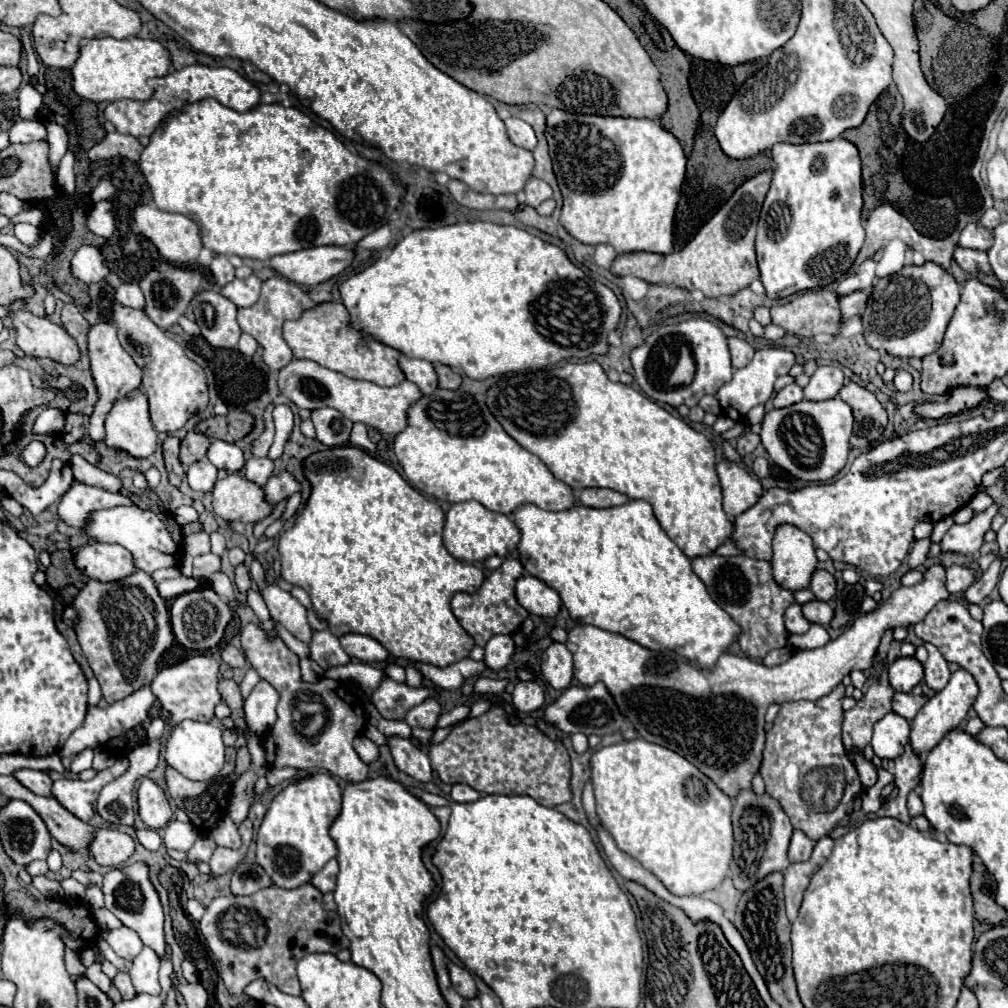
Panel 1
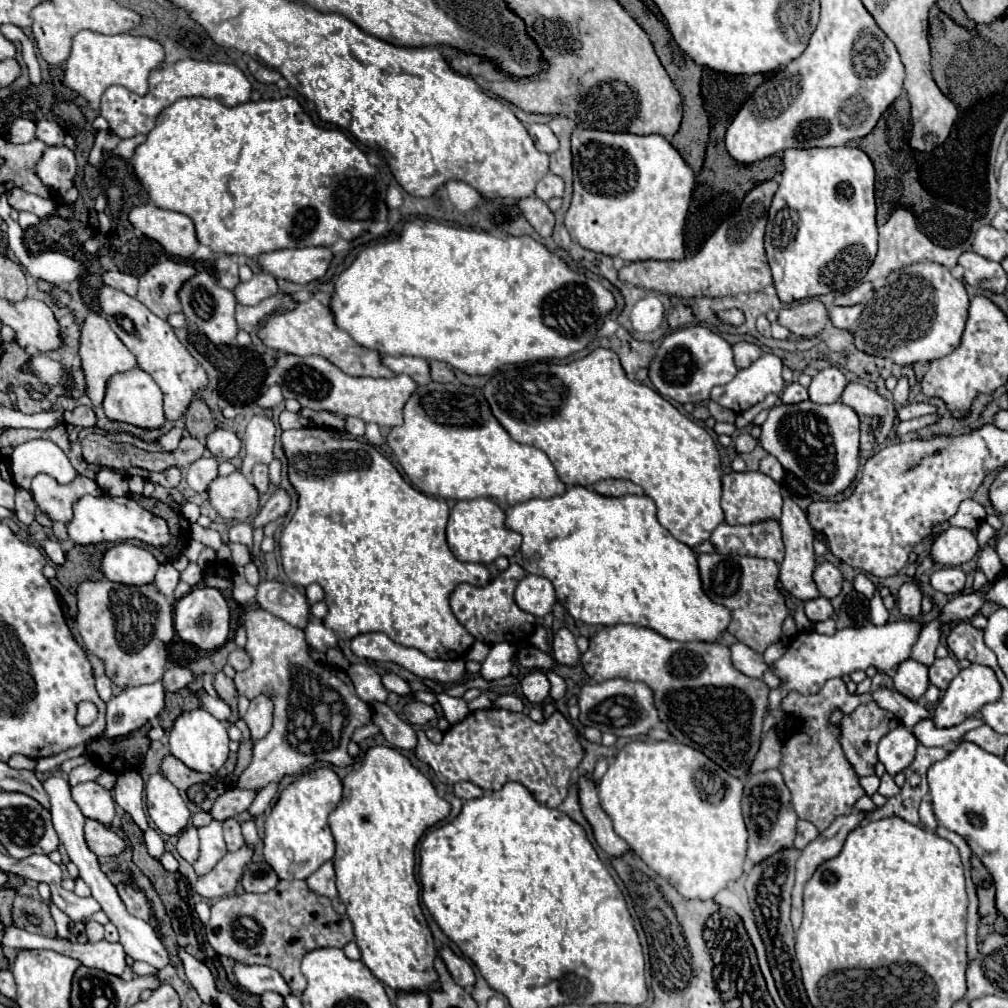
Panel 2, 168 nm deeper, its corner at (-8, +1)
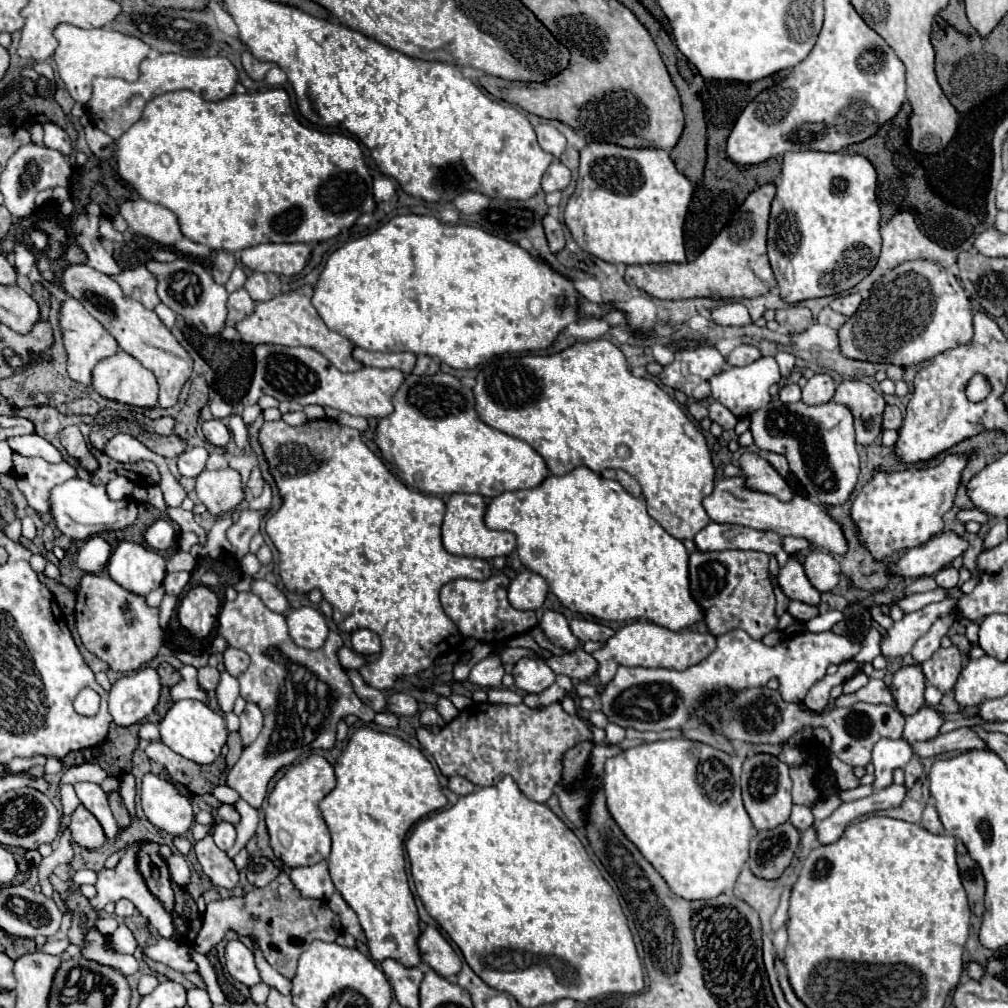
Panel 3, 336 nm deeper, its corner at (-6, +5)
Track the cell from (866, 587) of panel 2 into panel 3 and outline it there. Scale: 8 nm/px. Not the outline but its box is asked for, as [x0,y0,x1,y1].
[871,605,893,629]

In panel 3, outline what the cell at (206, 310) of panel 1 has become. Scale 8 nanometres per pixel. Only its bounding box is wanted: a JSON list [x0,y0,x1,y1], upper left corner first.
[147,259,227,335]

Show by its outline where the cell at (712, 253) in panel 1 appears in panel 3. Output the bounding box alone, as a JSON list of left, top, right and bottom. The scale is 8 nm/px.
[627,183,775,299]

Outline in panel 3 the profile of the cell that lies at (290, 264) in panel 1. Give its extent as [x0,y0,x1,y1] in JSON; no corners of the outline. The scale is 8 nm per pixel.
[241,243,313,277]

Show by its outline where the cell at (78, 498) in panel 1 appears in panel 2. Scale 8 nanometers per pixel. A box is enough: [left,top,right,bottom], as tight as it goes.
[31,473,101,523]

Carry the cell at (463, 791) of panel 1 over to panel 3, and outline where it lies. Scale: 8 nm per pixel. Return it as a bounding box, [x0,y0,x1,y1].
[449,777,475,795]

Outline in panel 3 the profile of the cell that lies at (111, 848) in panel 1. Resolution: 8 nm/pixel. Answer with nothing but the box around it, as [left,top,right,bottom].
[71,805,107,849]

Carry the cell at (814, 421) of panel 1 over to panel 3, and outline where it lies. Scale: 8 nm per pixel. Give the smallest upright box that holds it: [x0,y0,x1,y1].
[751,401,859,505]

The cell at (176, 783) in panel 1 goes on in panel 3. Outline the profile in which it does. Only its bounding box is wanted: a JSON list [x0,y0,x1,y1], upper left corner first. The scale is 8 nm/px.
[145,741,223,795]

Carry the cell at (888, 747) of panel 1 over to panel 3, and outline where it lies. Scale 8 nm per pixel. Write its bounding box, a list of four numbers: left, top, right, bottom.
[873,739,913,791]

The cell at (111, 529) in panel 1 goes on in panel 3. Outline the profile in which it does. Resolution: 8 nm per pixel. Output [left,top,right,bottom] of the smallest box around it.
[51,479,138,539]

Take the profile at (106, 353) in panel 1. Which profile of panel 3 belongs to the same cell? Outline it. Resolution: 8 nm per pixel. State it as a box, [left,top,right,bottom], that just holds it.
[61,297,119,385]

